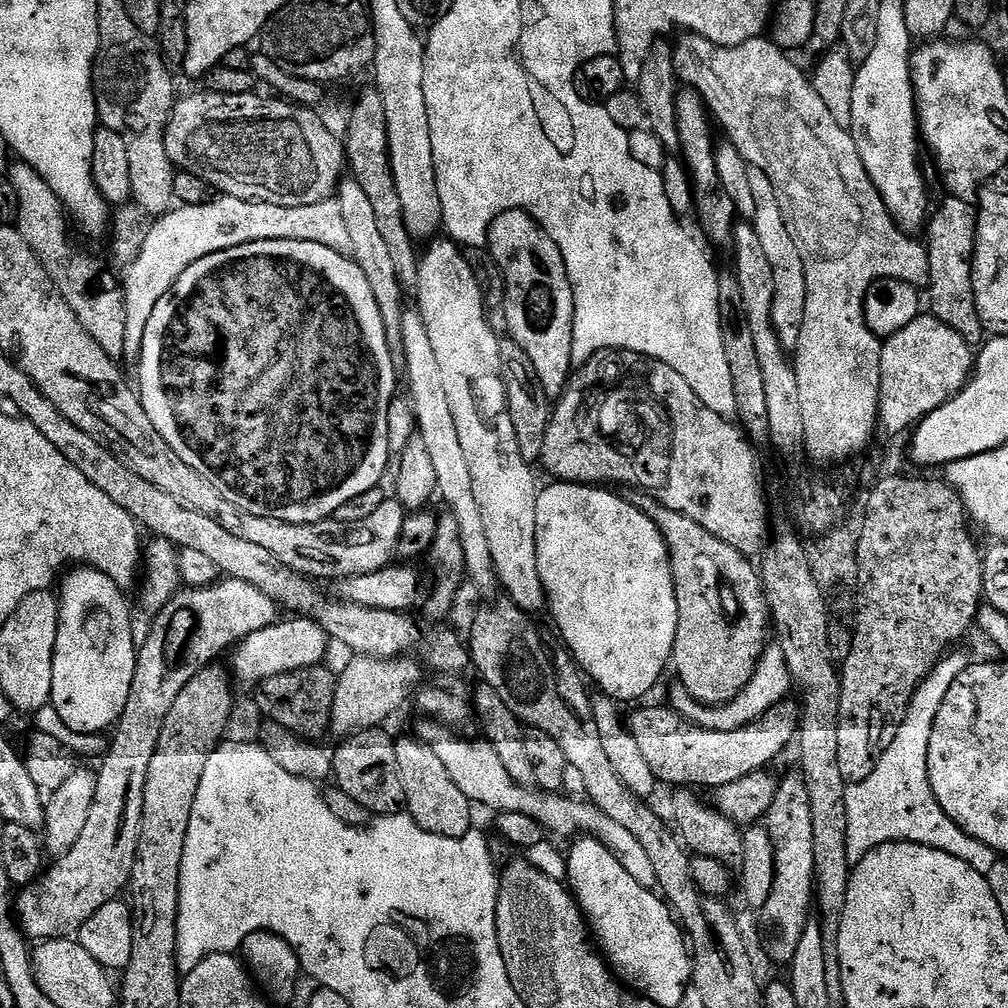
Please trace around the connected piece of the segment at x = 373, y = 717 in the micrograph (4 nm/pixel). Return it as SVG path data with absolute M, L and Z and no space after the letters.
M353 655L351 659L344 669L339 669L336 677L330 729L331 735L336 735L336 738L352 736L355 732L367 728L381 727L385 723L383 720L390 719L407 700L409 703L410 695L421 683L419 666L414 661L408 660L412 658L379 660L369 656Z

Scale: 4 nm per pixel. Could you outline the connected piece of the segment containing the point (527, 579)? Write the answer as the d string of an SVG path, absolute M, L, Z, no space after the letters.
M436 238L427 245L428 248L419 253L420 265L418 266L418 282L414 289L416 295L415 307L420 313L422 322L426 322L426 330L430 334L430 346L434 350L436 361L438 361L438 371L442 377L442 387L446 389L446 402L450 402L450 410L454 413L454 426L458 429L458 443L462 445L462 451L466 458L466 467L470 470L470 482L474 486L474 502L478 502L478 511L482 514L482 523L486 529L486 542L490 545L490 558L492 559L492 568L496 571L496 579L499 587L504 588L503 595L522 609L523 612L529 614L537 614L536 612L544 612L546 608L546 597L544 595L544 587L542 586L542 578L538 570L538 558L536 557L536 498L538 495L538 487L536 488L536 476L532 473L533 465L526 459L522 458L522 454L518 450L518 434L514 434L514 422L510 422L510 414L508 413L508 395L506 394L506 386L504 385L504 375L502 374L502 362L498 354L498 346L501 337L496 336L496 332L487 324L489 313L486 311L483 292L480 290L476 280L475 272L468 264L465 253L461 247L451 238Z

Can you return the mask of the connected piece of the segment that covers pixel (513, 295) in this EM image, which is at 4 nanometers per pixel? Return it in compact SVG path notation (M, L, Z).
M508 208L494 218L494 222L488 227L486 249L504 276L505 300L502 314L504 314L504 324L508 327L507 335L514 342L518 342L522 350L526 350L526 355L529 356L536 371L536 380L542 386L544 393L549 398L560 397L574 372L572 362L574 290L568 281L566 262L562 262L562 254L554 238L550 238L544 227L523 208Z

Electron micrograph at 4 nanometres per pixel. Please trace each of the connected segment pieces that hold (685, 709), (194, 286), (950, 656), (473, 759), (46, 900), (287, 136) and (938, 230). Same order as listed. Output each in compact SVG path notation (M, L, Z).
M772 642L760 655L756 672L750 678L750 682L729 704L719 706L700 704L686 689L679 686L673 688L671 707L692 723L700 724L703 728L710 730L738 730L747 724L754 724L759 716L766 714L766 710L770 710L775 704L785 703L789 699L788 691L791 693L794 685L780 645Z
M301 240L250 242L242 246L234 246L230 250L215 252L198 262L194 262L194 266L187 268L176 279L175 286L164 295L162 302L158 302L158 306L154 306L154 314L150 314L150 322L146 326L146 338L142 342L142 350L138 361L138 367L140 367L138 395L144 404L146 414L150 414L150 422L154 422L158 434L162 434L162 438L166 438L170 450L174 450L174 454L178 454L178 458L182 458L182 462L186 462L186 466L191 466L195 472L202 474L202 478L206 478L206 482L213 484L218 489L218 494L222 494L222 498L226 498L226 502L230 502L250 514L258 514L262 518L278 518L282 522L294 522L295 524L313 524L319 520L332 518L340 506L344 506L346 502L350 502L352 498L364 494L371 488L377 487L381 483L380 479L386 476L388 472L390 449L388 447L386 422L388 421L388 410L397 395L396 376L398 380L398 368L397 365L395 368L392 362L392 355L394 354L387 342L378 302L375 301L374 293L366 280L366 275L356 265L351 255L335 252L330 250L330 246L322 246L318 242L302 242Z
M960 650L949 651L941 658L932 673L916 687L914 698L906 710L906 718L902 718L902 726L898 726L894 742L886 746L886 754L882 754L878 766L874 766L874 774L865 780L848 784L846 854L849 865L859 864L867 852L872 852L883 844L910 842L954 854L954 858L962 858L962 862L974 866L974 870L983 876L994 870L998 853L970 838L970 834L962 831L944 813L928 781L928 751L934 718L938 718L938 710L946 694L950 694L954 678L958 678L958 674L962 674L962 670L966 670L970 663L970 657L966 653L956 651Z
M420 723L424 724L417 726L415 735L423 743L428 744L430 750L434 750L434 754L438 754L438 759L442 761L442 766L446 766L454 786L458 786L458 790L462 790L462 794L466 794L466 798L472 801L473 805L480 807L481 804L482 807L489 808L489 813L492 814L497 812L530 814L530 818L537 820L549 833L557 832L560 836L575 837L577 834L587 834L591 839L602 842L602 846L606 846L606 850L610 850L610 854L614 854L614 858L618 858L618 862L626 866L626 874L630 874L630 878L634 878L638 886L656 888L654 866L646 855L646 849L619 822L614 822L614 818L606 818L602 810L598 810L592 803L580 798L520 788L513 778L506 774L501 759L489 743L475 744L472 740L463 740L460 737L463 735L444 727L443 724Z
M220 578L206 588L185 587L177 591L168 604L155 613L153 620L156 621L138 648L126 710L122 710L116 721L108 751L99 761L90 819L78 842L70 846L65 856L59 857L53 863L56 865L43 873L39 883L23 889L15 897L18 927L29 941L75 937L81 926L90 922L102 906L117 899L127 889L142 826L146 770L150 770L150 758L154 746L158 746L158 734L162 722L166 722L166 714L170 714L170 706L174 706L174 698L182 694L182 686L186 686L194 674L219 661L216 659L224 651L227 653L252 632L277 623L276 612L278 605L266 598L262 590L254 590L250 582Z
M199 90L193 96L188 96L185 100L177 99L172 106L172 115L168 118L168 125L164 128L164 142L166 154L170 158L173 168L181 172L198 174L202 182L206 182L217 193L225 196L233 196L239 200L255 200L257 204L273 204L274 206L310 206L311 204L321 204L323 200L332 200L337 191L337 185L346 172L346 161L344 158L344 146L339 135L336 136L319 120L317 114L311 108L299 107L283 98L271 98L267 100L264 96L256 96L252 92L246 94L214 94L207 90Z
M945 195L945 200L931 213L926 224L928 250L928 283L926 291L932 299L931 315L937 316L950 330L958 330L966 343L976 346L986 333L978 318L974 286L972 285L972 255L976 249L977 209L967 200Z

